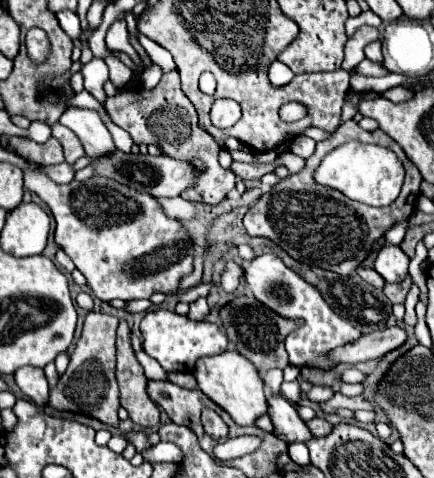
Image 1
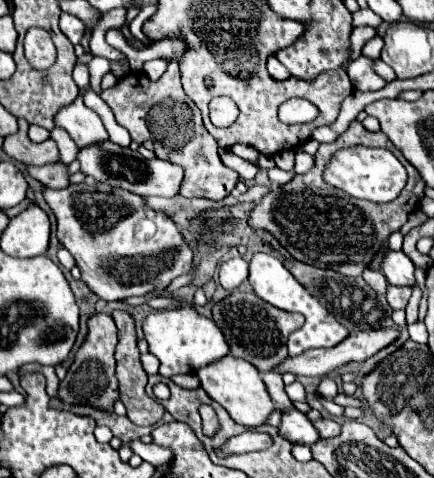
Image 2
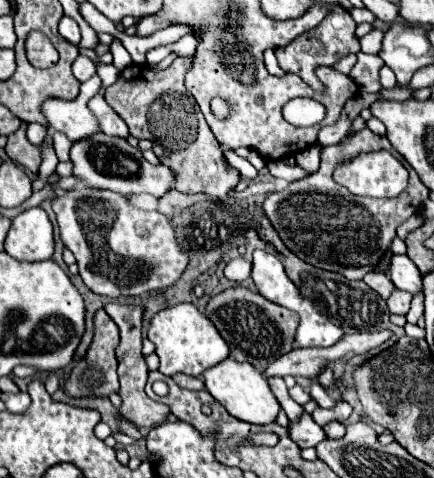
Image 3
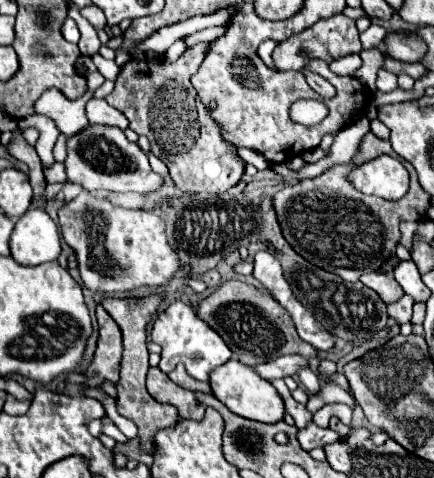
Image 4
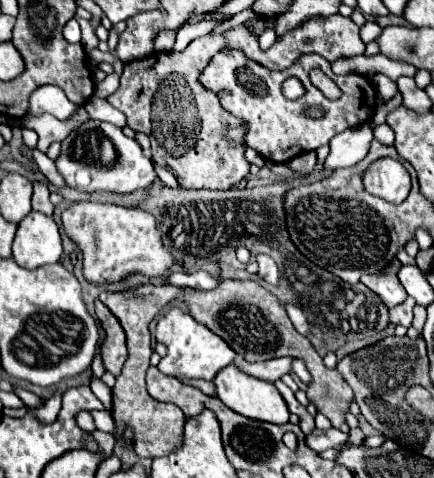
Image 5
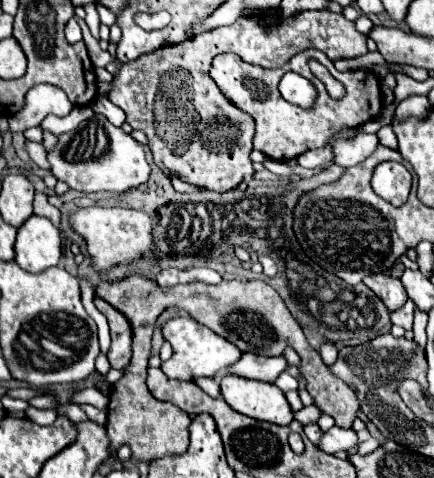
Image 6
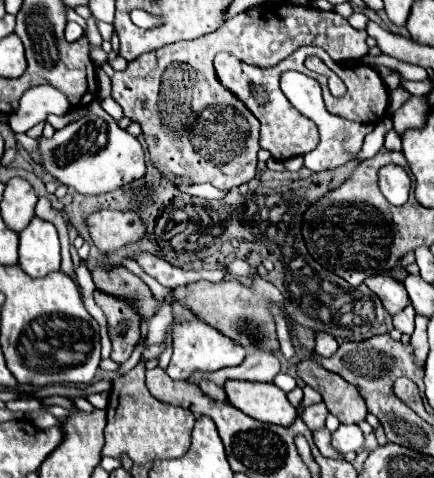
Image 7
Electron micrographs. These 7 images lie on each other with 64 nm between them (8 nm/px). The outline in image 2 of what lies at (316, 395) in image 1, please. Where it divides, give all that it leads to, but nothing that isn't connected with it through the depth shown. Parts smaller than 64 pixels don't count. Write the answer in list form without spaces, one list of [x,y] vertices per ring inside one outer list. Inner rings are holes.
[[[322,378],[322,382],[320,382],[316,392],[322,398],[334,398],[338,394],[338,388],[336,388],[336,382],[332,378]]]

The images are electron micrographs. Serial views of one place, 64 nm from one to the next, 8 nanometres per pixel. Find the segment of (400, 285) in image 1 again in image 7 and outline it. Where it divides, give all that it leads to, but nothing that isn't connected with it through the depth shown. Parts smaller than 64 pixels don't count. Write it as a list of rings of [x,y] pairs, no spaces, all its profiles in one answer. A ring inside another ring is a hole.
[[[408,304],[402,312],[398,312],[398,314],[392,316],[394,328],[398,328],[398,330],[404,332],[404,334],[412,334],[412,328],[414,328],[414,316],[416,316],[416,312],[414,312],[412,304]]]

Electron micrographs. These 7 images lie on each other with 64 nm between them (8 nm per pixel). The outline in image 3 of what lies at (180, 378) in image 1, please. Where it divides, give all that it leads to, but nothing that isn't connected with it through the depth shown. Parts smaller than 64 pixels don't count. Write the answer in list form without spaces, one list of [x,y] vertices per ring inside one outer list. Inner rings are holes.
[[[176,374],[176,376],[174,376],[174,382],[176,382],[180,388],[188,388],[188,390],[202,390],[202,388],[204,388],[204,382],[202,382],[200,378],[186,376],[186,374]]]

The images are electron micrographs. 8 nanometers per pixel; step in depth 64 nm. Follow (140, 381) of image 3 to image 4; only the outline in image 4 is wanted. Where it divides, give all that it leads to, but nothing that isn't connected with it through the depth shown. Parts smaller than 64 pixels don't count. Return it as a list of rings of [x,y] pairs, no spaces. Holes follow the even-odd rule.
[[[148,296],[148,298],[130,298],[130,300],[116,300],[116,298],[104,298],[102,306],[104,310],[114,318],[114,322],[122,330],[122,368],[120,368],[120,382],[116,384],[118,390],[118,412],[132,420],[138,426],[138,436],[142,438],[142,448],[146,452],[154,452],[152,446],[152,436],[156,430],[170,428],[178,420],[178,412],[170,404],[160,404],[152,400],[146,392],[146,372],[148,372],[148,350],[146,350],[146,322],[156,314],[156,308],[160,304],[158,296]]]

